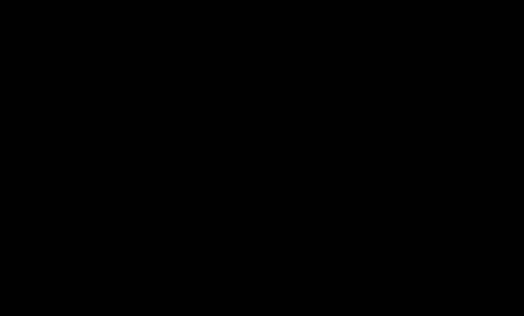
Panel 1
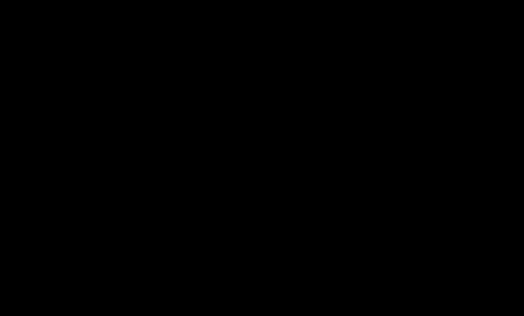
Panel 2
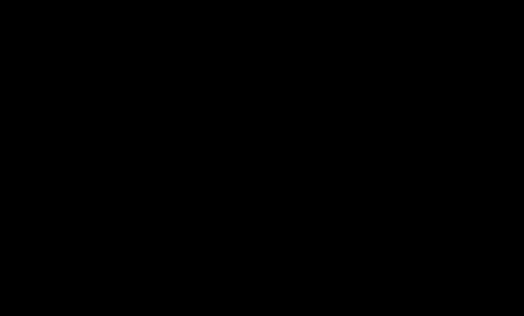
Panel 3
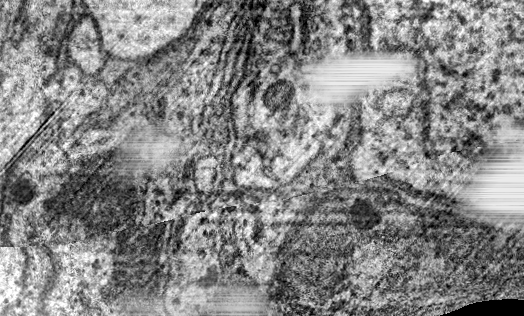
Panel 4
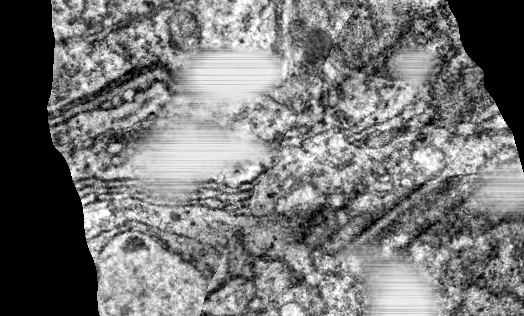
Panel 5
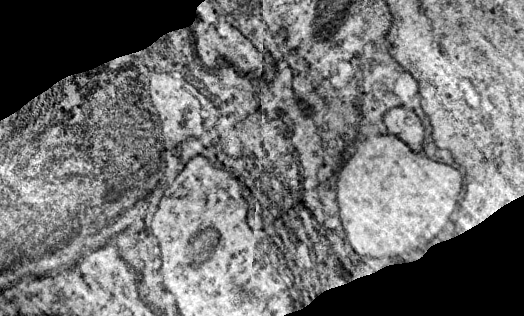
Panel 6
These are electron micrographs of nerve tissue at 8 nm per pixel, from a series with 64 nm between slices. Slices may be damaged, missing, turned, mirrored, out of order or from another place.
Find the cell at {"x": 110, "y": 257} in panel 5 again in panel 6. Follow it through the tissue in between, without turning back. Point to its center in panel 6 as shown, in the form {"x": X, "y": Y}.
{"x": 390, "y": 201}

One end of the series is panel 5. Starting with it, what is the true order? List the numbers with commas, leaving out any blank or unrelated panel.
5, 4, 6

